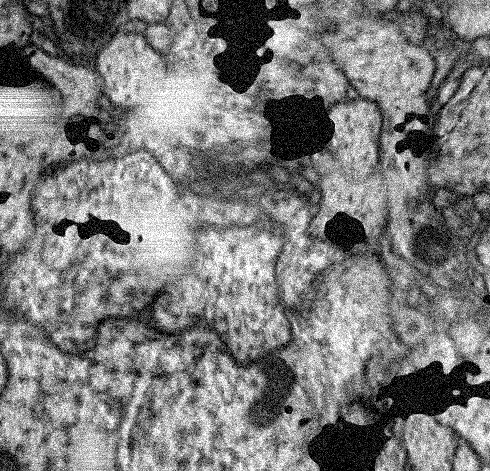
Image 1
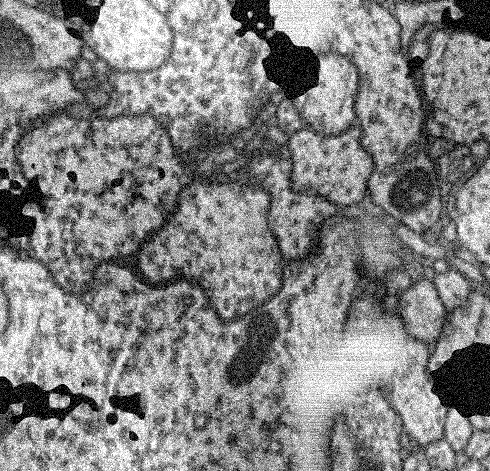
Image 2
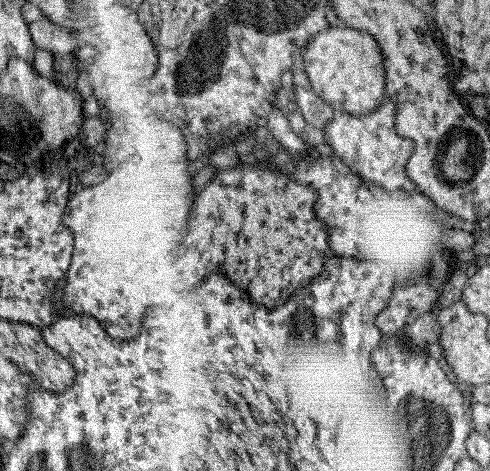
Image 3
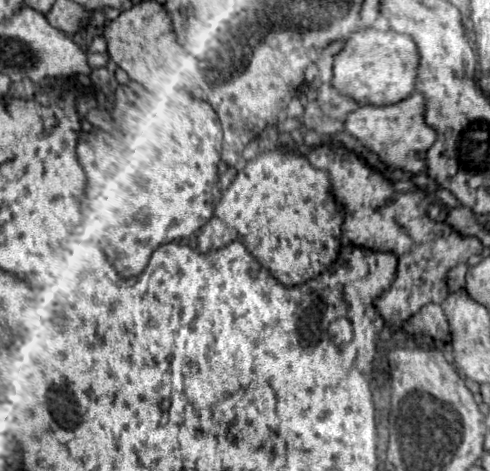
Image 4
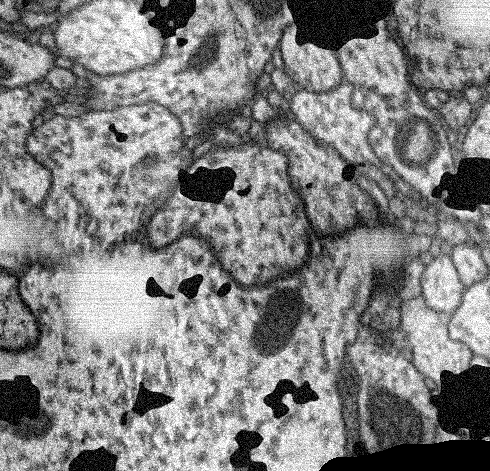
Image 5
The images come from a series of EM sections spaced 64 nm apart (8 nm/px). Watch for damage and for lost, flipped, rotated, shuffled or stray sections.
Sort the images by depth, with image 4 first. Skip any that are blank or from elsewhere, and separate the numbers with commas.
4, 3, 5, 2, 1

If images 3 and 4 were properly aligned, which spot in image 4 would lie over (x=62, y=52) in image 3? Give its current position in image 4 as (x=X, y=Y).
(x=82, y=10)

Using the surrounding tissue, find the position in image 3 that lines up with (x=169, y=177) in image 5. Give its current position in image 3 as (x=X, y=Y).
(x=183, y=207)

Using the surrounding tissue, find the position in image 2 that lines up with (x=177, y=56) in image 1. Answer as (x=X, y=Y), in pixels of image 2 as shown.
(x=184, y=18)

